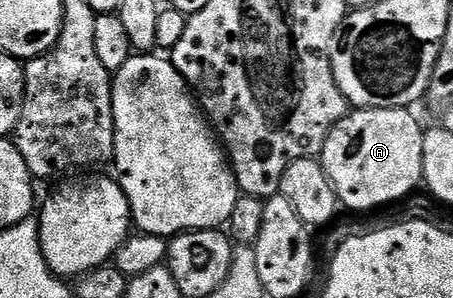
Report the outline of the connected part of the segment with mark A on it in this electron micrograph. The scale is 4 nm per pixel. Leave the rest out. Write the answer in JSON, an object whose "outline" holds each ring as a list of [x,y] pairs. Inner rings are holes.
{"outline":[[[359,108],[347,114],[347,116],[326,135],[326,141],[322,147],[320,163],[322,169],[328,174],[328,178],[336,190],[343,209],[351,208],[354,212],[366,212],[369,208],[380,207],[381,204],[394,204],[397,200],[404,199],[417,184],[421,185],[423,183],[422,163],[424,162],[424,138],[422,137],[422,133],[424,128],[423,125],[418,125],[418,120],[412,113],[413,111],[411,111],[410,108]]]}

